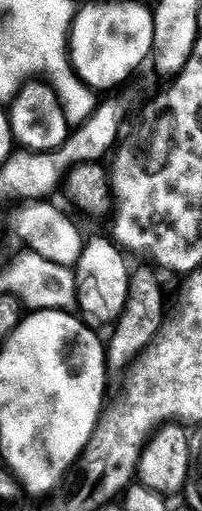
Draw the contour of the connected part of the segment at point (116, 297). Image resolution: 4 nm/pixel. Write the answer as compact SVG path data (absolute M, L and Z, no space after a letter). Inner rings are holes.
M94 237L81 246L76 260L76 309L83 323L95 331L117 325L128 301L132 265L126 262L127 254L115 242L114 245L106 237Z

